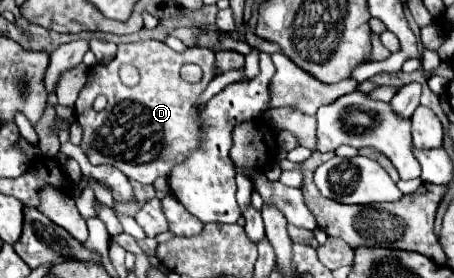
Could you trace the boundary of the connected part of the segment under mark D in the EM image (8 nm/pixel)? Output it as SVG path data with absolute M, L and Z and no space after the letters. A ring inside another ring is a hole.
M157 40L119 44L117 56L109 64L95 64L89 68L87 84L75 102L75 118L83 128L81 150L87 154L89 162L93 166L111 164L127 178L135 178L143 184L167 178L173 166L183 162L199 144L199 110L195 108L195 100L213 80L213 68L215 54L207 48L195 46L185 52L175 52ZM187 62L203 68L203 80L199 84L181 80L179 68ZM121 64L133 64L139 70L139 84L125 86L119 80ZM101 94L107 98L107 106L95 112L93 102Z

